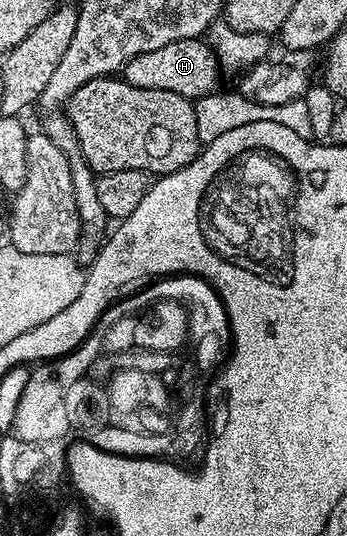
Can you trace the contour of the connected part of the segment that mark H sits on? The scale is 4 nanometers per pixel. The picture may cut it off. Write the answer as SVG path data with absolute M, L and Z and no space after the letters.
M194 38L177 40L175 43L168 43L167 47L158 47L155 51L137 56L123 68L122 77L130 86L145 90L176 91L195 101L219 88L220 72L222 67L209 42Z

